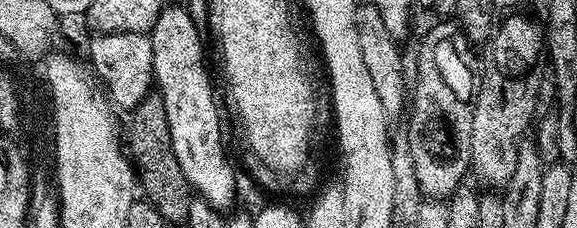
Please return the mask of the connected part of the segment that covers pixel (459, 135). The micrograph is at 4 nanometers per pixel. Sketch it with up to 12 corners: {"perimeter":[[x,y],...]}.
{"perimeter":[[455,21],[417,47],[405,128],[417,185],[471,171],[477,75]]}

